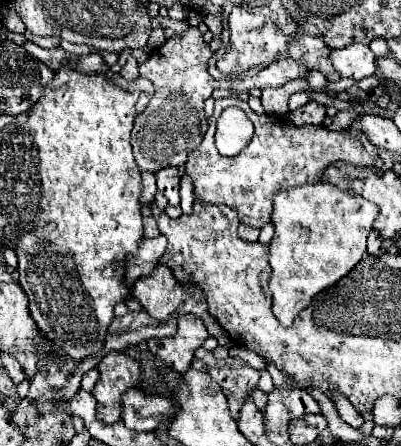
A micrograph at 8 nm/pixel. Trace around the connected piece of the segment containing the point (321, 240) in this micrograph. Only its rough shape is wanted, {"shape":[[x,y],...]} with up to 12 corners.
{"shape":[[333,184],[275,194],[273,314],[289,326],[365,256],[377,206]]}

